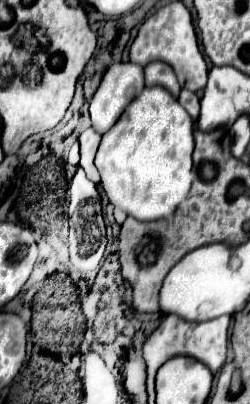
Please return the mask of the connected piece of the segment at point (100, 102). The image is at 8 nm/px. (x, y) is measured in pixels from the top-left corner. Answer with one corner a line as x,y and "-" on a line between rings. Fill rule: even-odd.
114,63
102,77
98,91
90,101
92,127
106,133
122,115
122,111
136,99
134,85
144,85
144,69
134,63

